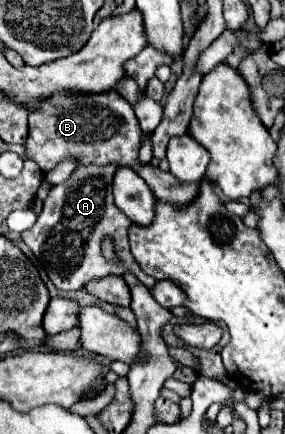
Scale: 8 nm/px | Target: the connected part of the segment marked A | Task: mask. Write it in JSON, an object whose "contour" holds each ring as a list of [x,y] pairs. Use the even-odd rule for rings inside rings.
{"contour":[[[81,165],[65,183],[49,189],[43,201],[43,213],[37,217],[35,225],[21,233],[21,239],[29,245],[33,255],[45,267],[53,285],[61,291],[79,291],[89,281],[103,279],[109,275],[133,273],[145,287],[153,289],[153,279],[145,275],[129,251],[127,231],[131,227],[129,219],[113,201],[113,175],[117,165]],[[109,237],[117,255],[117,263],[103,257],[101,243]]]}

